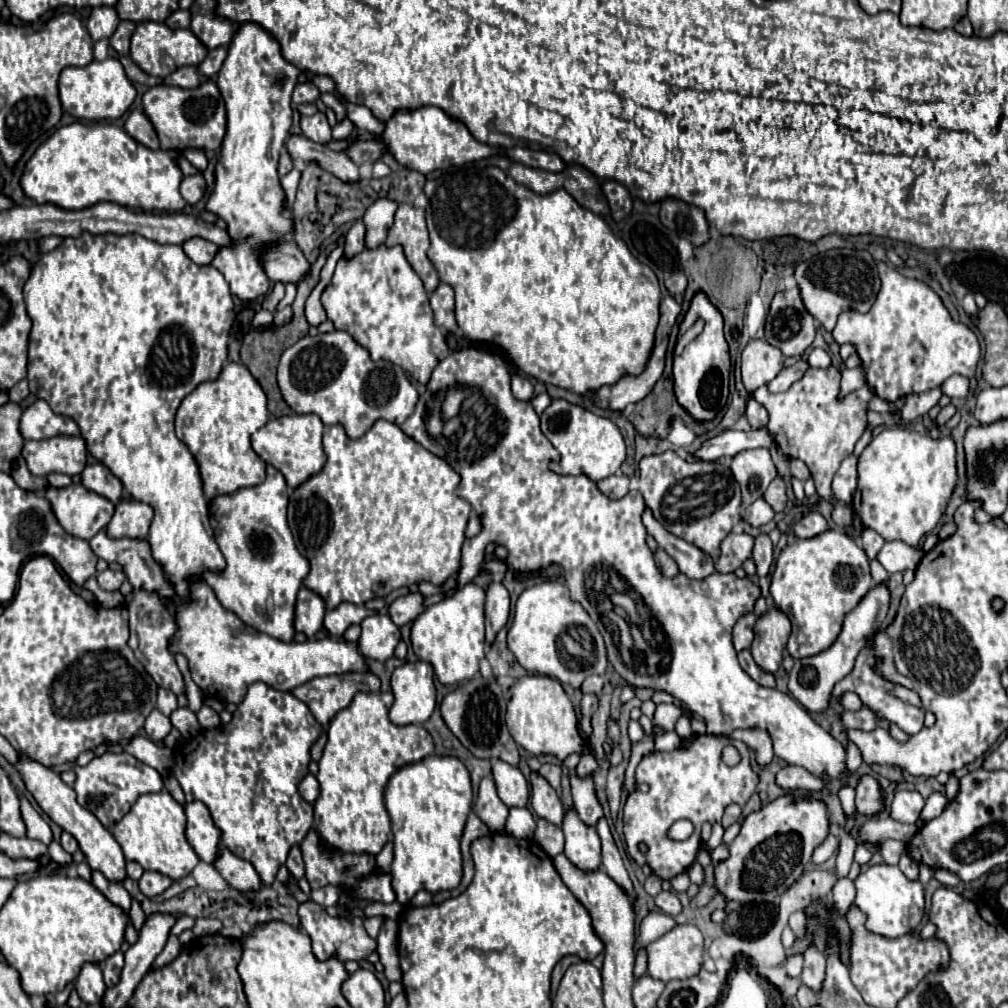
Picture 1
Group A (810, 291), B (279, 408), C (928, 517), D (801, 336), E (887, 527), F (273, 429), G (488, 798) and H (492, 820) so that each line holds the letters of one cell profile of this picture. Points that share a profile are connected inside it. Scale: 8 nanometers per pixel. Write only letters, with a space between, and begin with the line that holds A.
A
B
C E
D
F
G H

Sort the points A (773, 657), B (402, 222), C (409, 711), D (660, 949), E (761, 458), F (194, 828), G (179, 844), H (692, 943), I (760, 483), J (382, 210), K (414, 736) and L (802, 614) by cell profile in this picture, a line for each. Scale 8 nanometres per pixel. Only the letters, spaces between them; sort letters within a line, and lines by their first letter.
A
B
C
D H
E I
F
G
J
K
L

